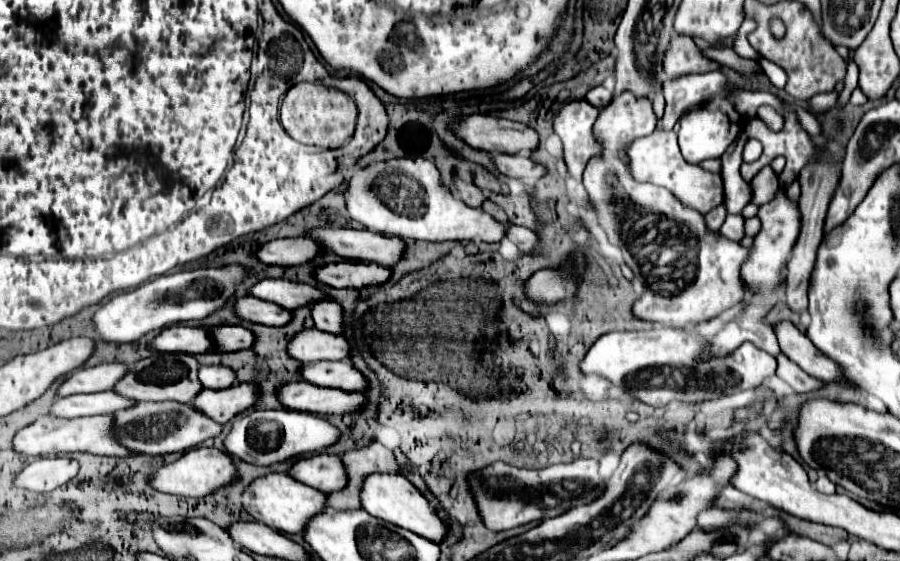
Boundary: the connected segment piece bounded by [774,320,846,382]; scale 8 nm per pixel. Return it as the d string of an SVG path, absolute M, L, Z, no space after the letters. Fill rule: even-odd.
M782 320L774 326L774 334L778 338L778 344L782 348L782 352L796 362L806 374L824 380L824 382L846 382L840 374L838 374L838 364L834 364L832 360L828 360L816 346L812 346L812 342L808 340L808 336L804 336L792 322Z

